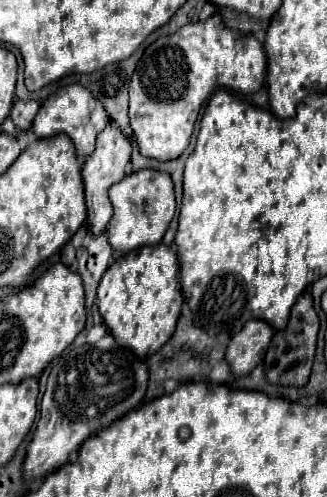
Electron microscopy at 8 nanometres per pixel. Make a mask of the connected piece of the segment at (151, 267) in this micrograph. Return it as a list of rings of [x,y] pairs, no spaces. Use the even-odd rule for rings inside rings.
[[[159,242],[119,256],[101,278],[97,302],[103,322],[119,346],[133,350],[139,358],[153,354],[173,336],[183,306],[175,250]]]

